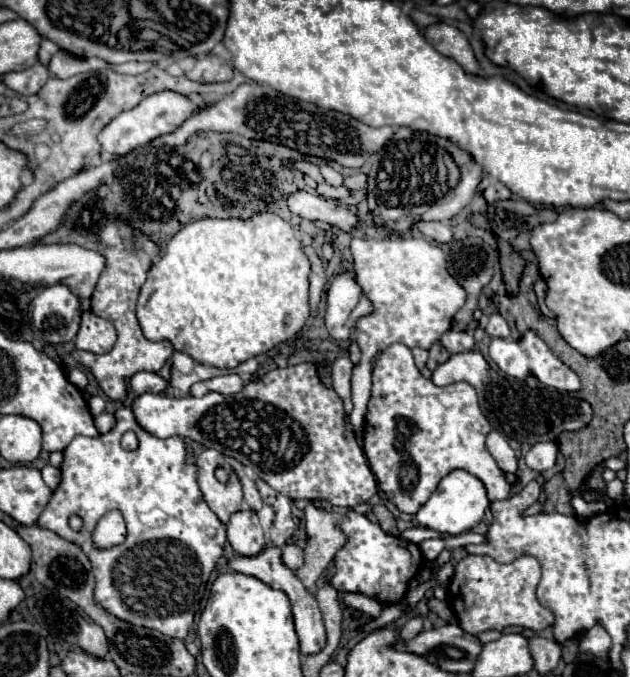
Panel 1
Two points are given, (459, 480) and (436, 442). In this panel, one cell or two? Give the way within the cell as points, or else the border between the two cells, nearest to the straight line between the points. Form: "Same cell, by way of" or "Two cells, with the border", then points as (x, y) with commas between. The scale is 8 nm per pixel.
Two cells, with the border (426, 502), (436, 490), (438, 483), (454, 469), (465, 469), (468, 473), (473, 473), (476, 477), (479, 477), (486, 486), (491, 502)

